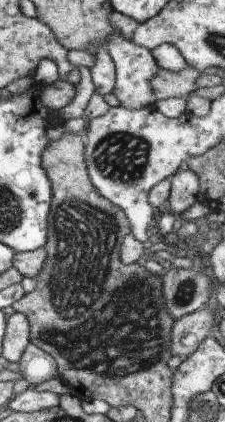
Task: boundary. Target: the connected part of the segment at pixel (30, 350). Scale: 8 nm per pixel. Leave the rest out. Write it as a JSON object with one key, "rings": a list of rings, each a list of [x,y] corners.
{"rings":[[[30,341],[24,353],[22,353],[18,365],[19,373],[23,377],[22,379],[26,380],[30,385],[36,385],[57,376],[54,358]]]}

